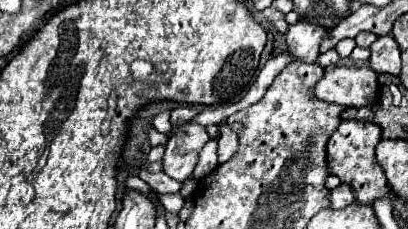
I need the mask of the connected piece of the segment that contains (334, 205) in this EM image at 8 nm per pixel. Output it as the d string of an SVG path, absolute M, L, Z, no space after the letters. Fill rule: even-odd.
M343 183L329 191L329 201L331 201L331 209L345 209L347 205L351 205L355 201L355 195L353 195L351 187Z

